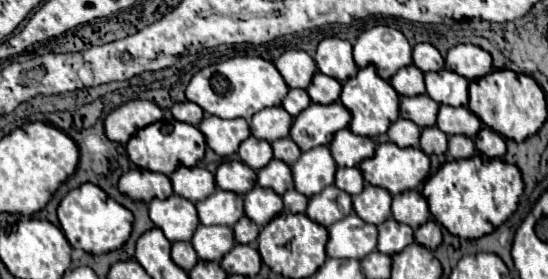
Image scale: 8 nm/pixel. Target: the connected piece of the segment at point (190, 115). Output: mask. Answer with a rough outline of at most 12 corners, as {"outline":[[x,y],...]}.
{"outline":[[194,102],[174,104],[170,112],[176,120],[198,126],[204,118]]}

